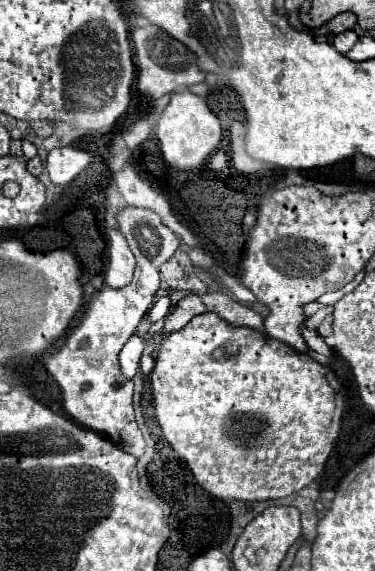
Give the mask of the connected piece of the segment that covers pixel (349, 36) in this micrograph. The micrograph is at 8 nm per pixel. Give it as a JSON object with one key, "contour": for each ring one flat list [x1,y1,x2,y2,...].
{"contour":[[345,30,345,32,341,32,341,34,337,34,335,38,333,38,333,46,337,48,337,52,341,52,341,54,345,54,345,52,349,52,351,50,351,46,357,42,357,32,355,30]]}

